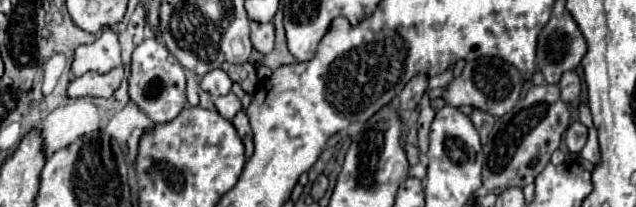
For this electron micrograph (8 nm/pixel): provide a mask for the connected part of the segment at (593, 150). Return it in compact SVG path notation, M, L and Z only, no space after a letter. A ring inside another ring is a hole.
M589 129L589 139L587 139L587 145L583 147L581 151L581 157L583 159L589 159L593 165L599 163L599 141L597 141L597 129Z

